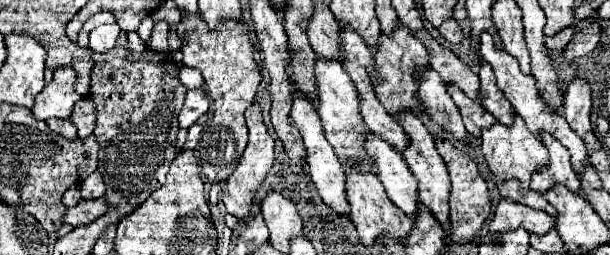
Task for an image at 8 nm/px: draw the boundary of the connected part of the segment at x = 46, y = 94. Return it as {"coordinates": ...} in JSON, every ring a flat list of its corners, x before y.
{"coordinates":[[59,67,53,73,51,83,43,87,43,91,35,97,33,115,41,121,49,117,65,119,71,115,73,105,81,99,79,93,75,93,75,69,71,67]]}

